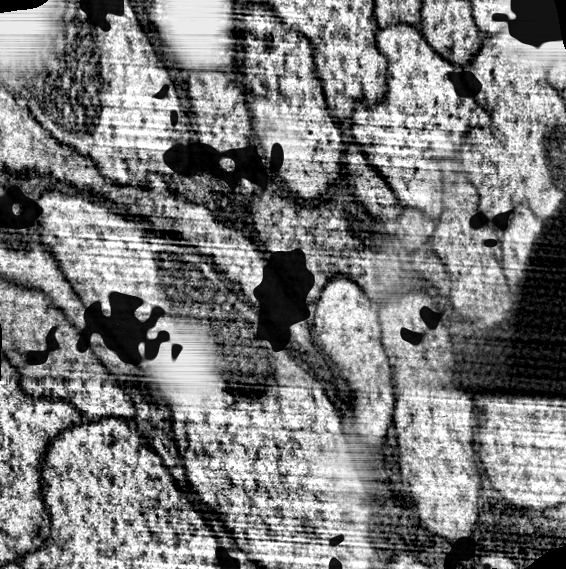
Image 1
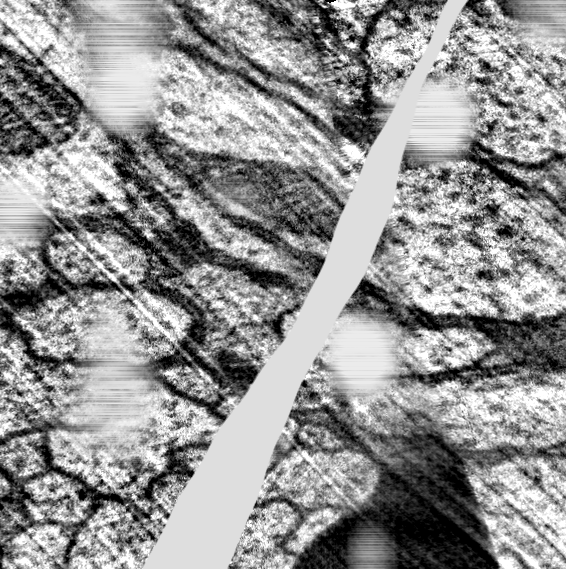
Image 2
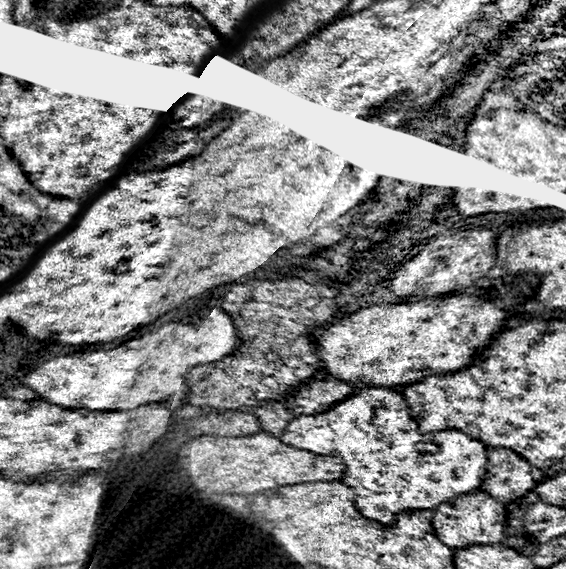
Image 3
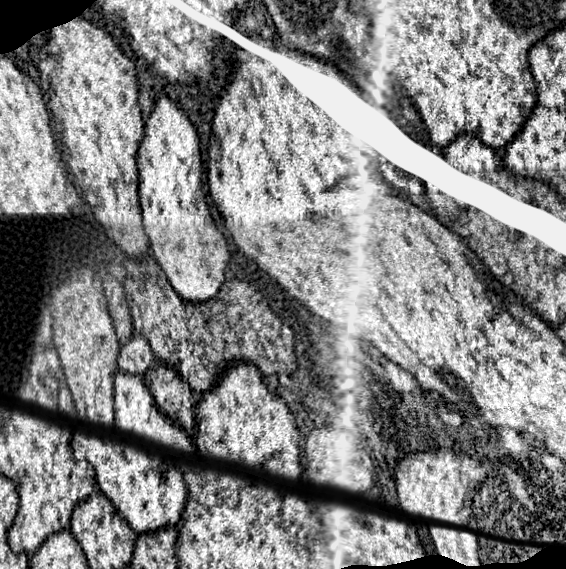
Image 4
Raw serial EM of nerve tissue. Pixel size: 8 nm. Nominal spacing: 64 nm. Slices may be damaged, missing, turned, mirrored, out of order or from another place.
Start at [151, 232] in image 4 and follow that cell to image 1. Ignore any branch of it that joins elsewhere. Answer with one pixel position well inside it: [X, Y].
[345, 324]

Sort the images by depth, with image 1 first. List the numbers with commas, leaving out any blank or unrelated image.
1, 2, 3, 4

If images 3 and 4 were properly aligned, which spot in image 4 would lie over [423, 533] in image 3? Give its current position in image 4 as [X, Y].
[76, 497]

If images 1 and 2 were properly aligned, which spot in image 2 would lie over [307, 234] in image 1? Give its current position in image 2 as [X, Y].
[219, 311]

